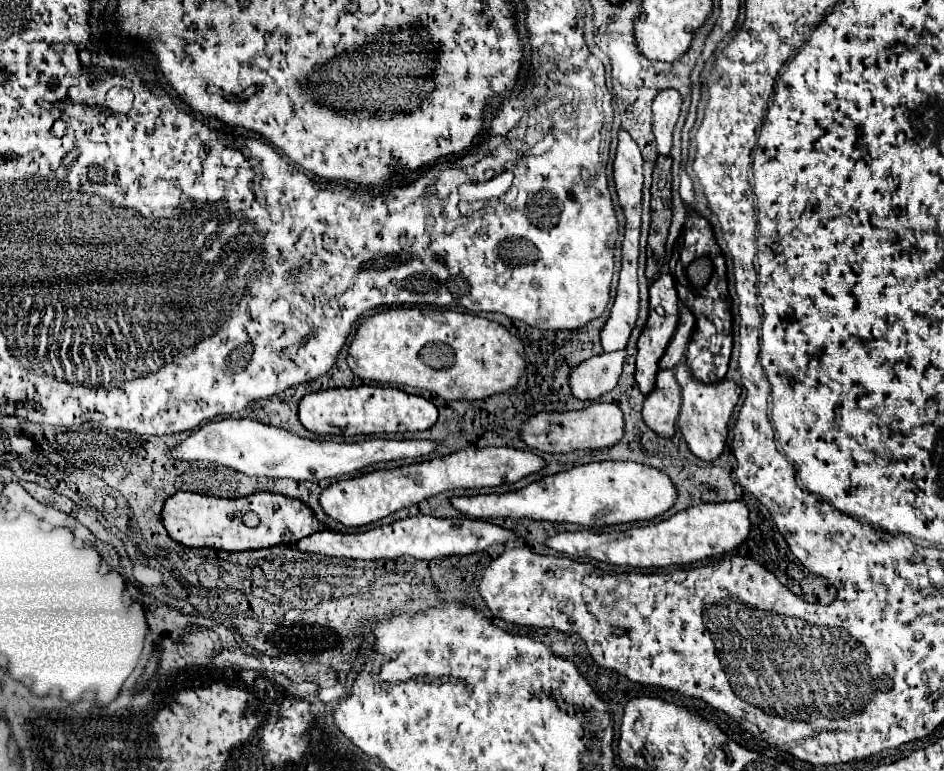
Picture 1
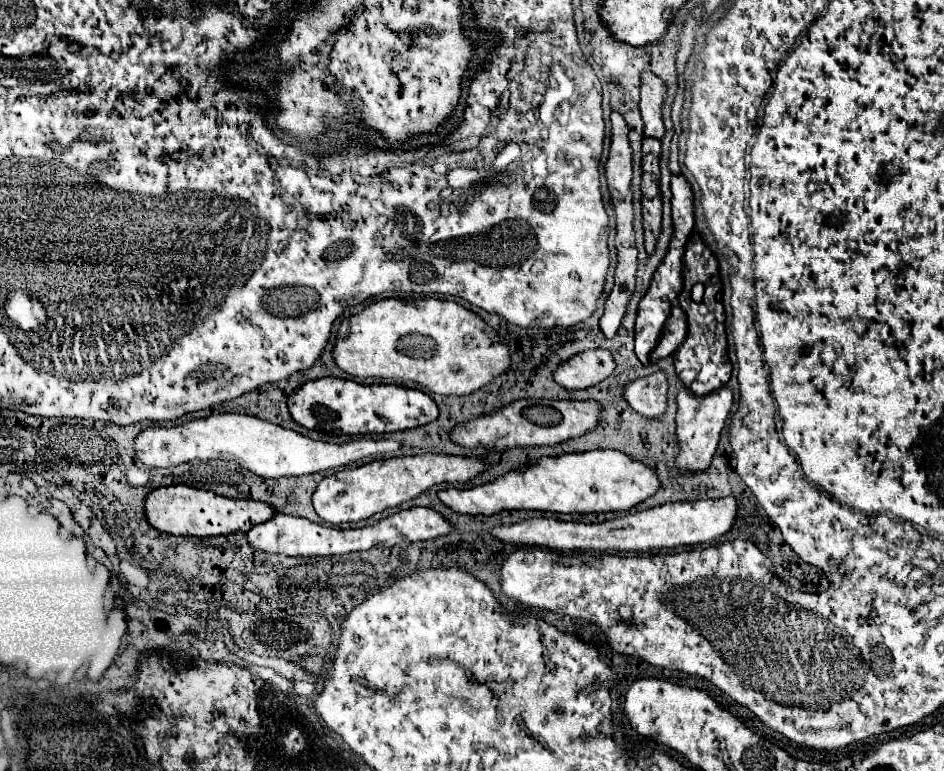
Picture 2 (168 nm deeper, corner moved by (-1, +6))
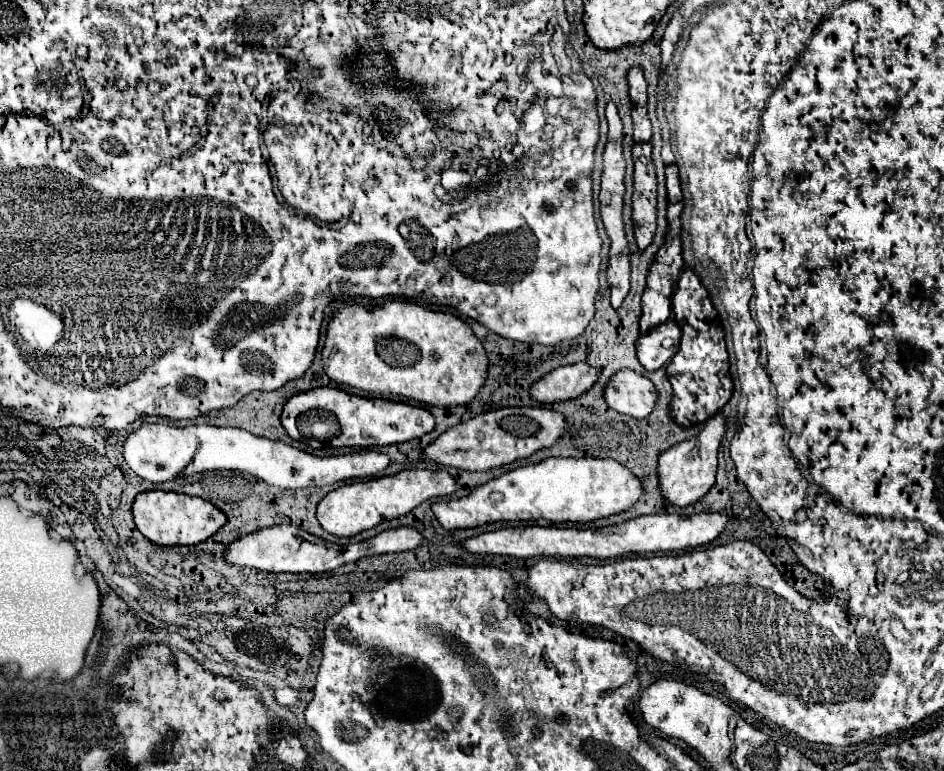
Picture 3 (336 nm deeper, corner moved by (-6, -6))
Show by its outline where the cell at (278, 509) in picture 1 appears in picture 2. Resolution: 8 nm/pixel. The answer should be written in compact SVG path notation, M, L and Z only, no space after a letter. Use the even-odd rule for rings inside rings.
M163 486L155 488L145 498L145 516L149 524L173 536L219 536L231 532L247 532L251 526L261 524L275 516L275 510L255 500L231 500L207 490L191 486Z

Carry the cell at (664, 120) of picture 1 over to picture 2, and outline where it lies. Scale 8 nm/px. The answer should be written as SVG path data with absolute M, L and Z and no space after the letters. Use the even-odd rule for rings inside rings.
M651 70L641 72L641 92L639 92L639 110L643 118L643 136L661 138L663 136L663 120L661 120L661 104L665 96L665 84Z

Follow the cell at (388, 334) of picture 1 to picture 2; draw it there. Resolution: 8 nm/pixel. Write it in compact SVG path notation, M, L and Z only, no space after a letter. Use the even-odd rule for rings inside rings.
M383 298L341 320L333 346L333 360L343 372L353 378L415 382L435 394L465 396L489 384L495 376L503 374L509 368L509 348L501 342L499 334L491 330L491 326L487 326L477 314L457 302L439 298Z

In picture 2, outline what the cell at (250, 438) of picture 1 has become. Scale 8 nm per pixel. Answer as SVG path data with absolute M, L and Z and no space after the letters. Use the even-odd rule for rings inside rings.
M211 414L207 418L183 422L177 426L151 426L135 436L135 456L153 468L169 468L185 464L189 460L211 460L225 458L235 460L243 468L255 472L263 478L281 478L281 476L303 476L323 470L335 470L343 464L357 462L359 458L379 456L399 450L401 444L395 440L353 440L345 444L319 442L309 436L297 434L283 426L259 420L247 414Z

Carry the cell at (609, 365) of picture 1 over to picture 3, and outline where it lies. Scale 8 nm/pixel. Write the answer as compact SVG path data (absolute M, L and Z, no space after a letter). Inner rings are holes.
M586 362L570 364L564 368L556 368L540 380L540 384L532 386L532 398L538 402L560 402L572 400L588 392L598 382L598 370Z

